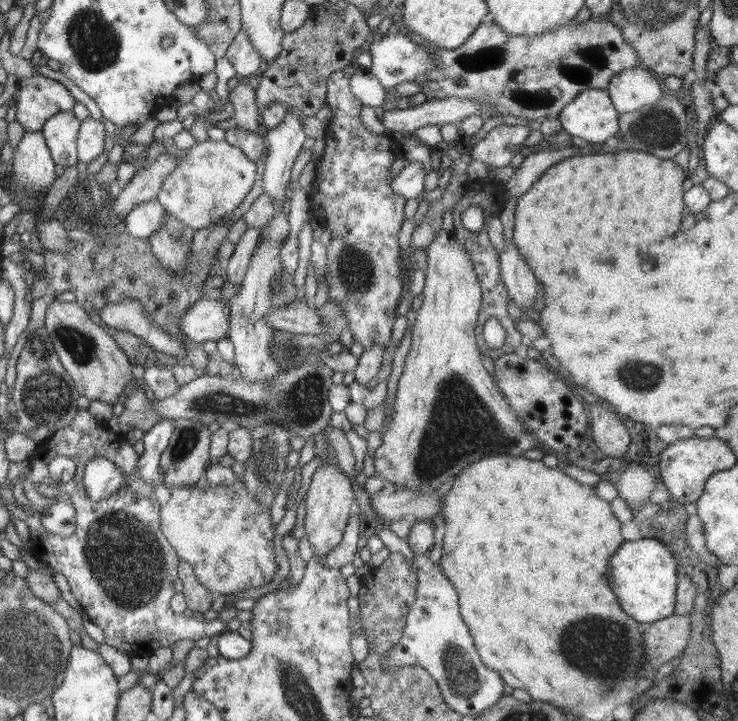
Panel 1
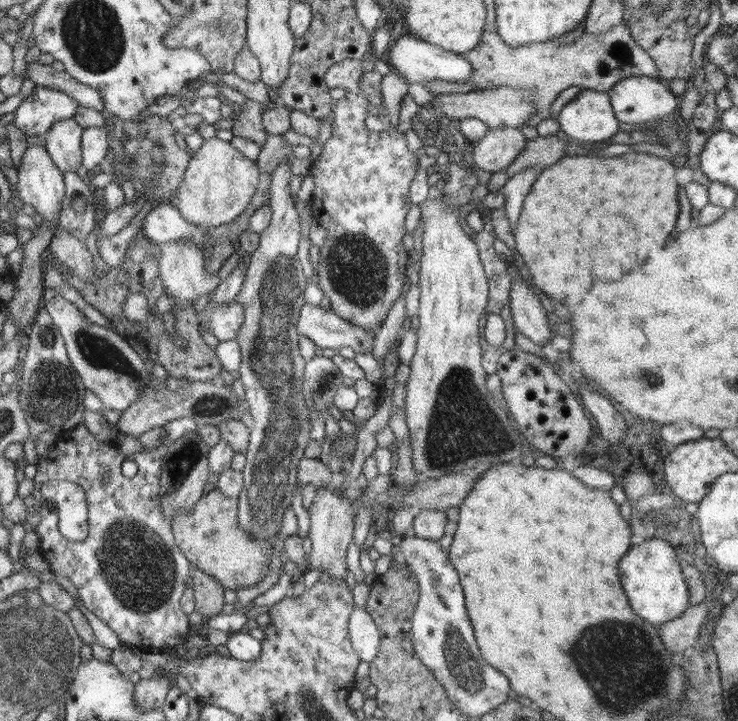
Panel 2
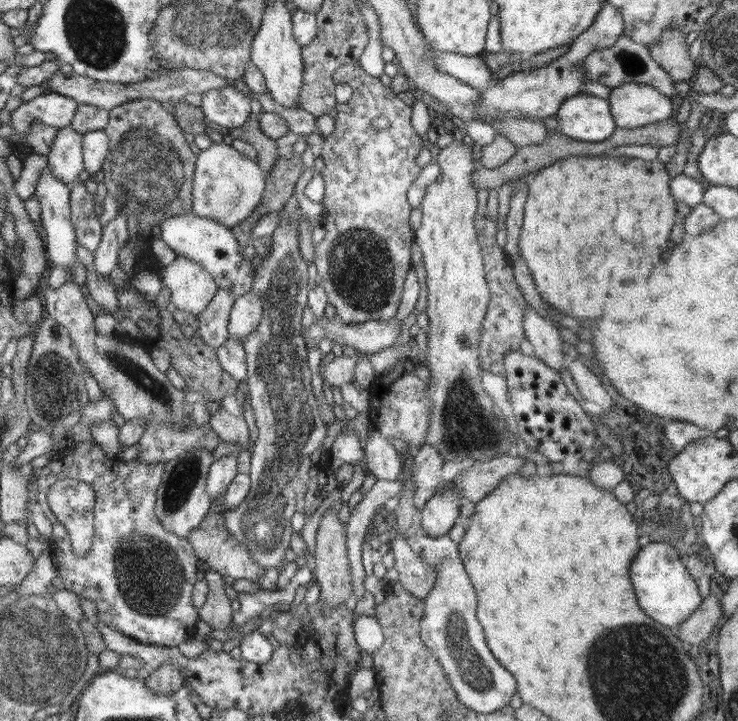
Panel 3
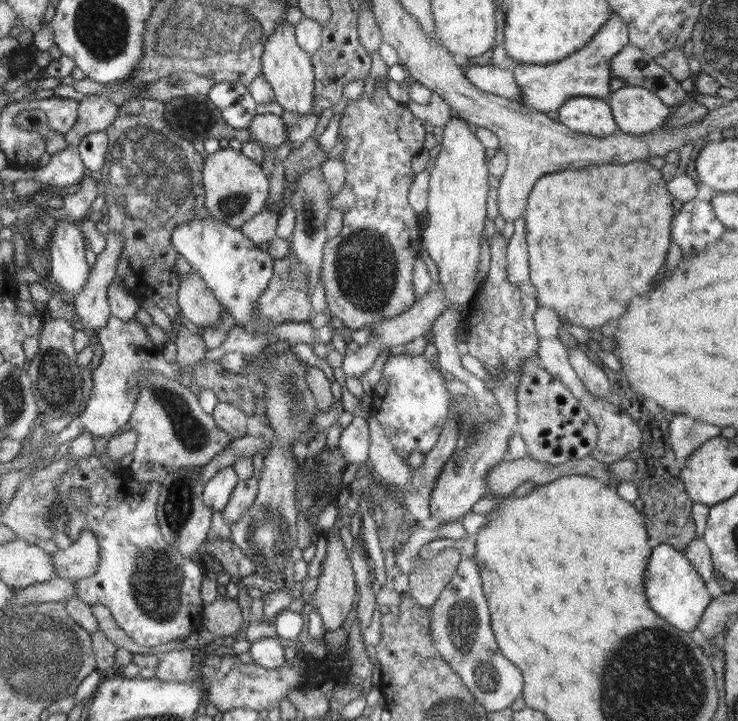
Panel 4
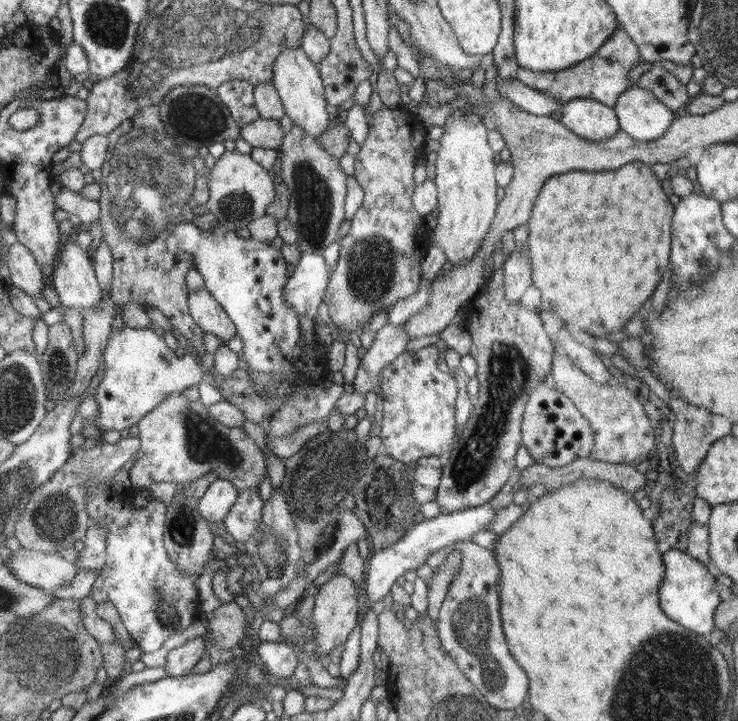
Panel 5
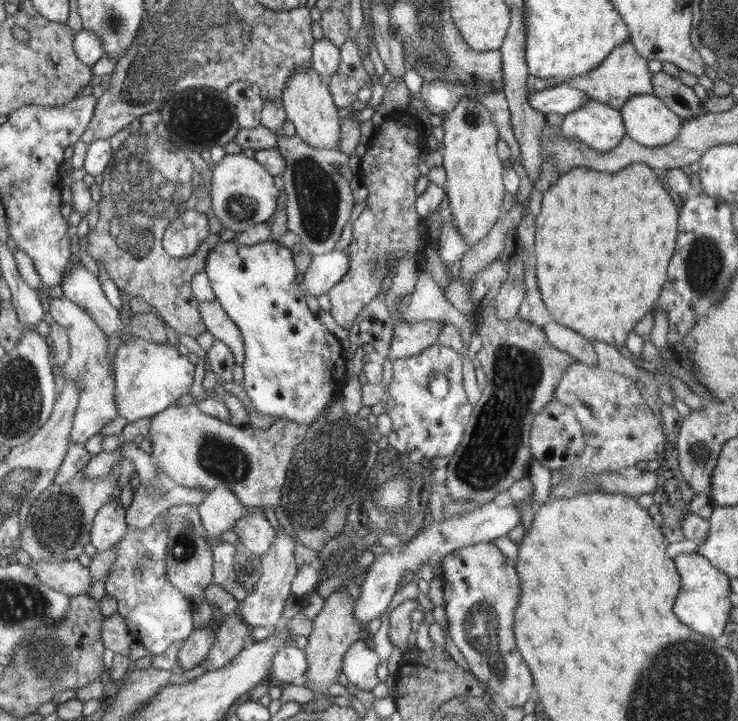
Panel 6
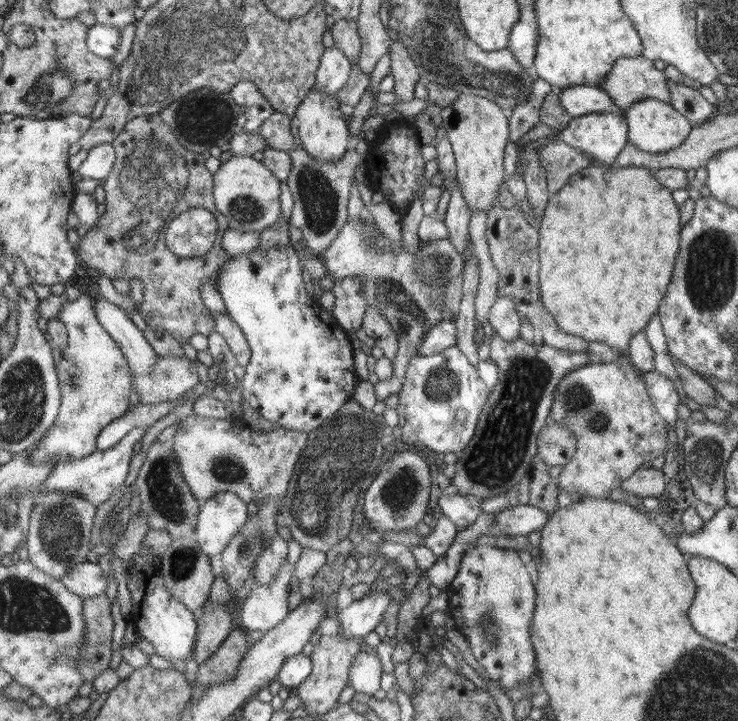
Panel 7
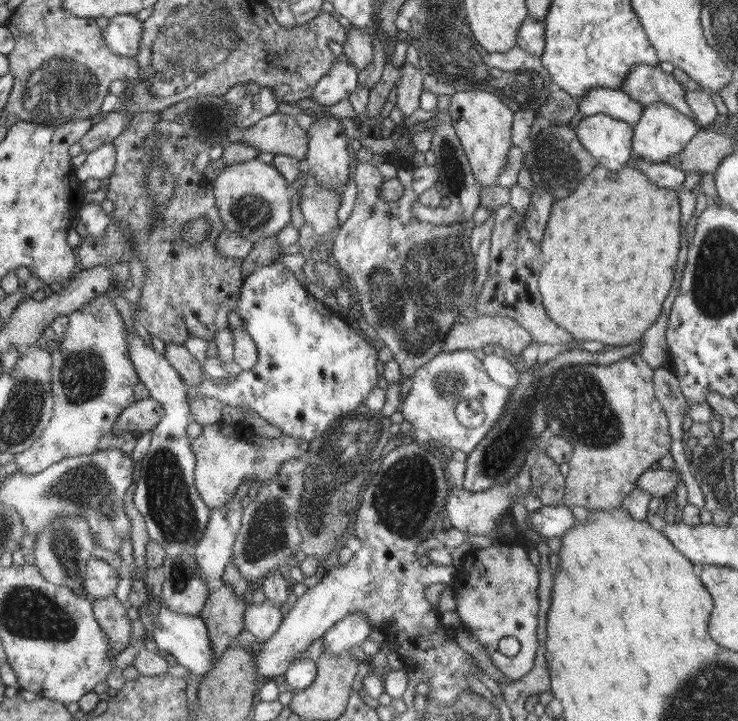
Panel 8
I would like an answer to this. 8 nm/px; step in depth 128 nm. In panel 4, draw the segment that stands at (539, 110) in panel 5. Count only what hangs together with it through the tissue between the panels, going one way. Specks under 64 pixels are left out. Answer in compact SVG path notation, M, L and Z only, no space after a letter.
M468 61L462 64L462 73L470 79L473 86L483 92L520 102L522 90L514 80L513 71L500 69L491 65L471 65Z

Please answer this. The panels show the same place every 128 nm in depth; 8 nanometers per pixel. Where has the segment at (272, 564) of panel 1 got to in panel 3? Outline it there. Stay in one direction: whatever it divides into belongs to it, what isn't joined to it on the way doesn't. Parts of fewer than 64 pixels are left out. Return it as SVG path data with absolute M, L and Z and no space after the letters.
M222 498L219 500L212 499L212 506L210 506L208 516L200 522L200 528L192 530L190 536L186 539L194 547L194 554L200 560L205 560L213 572L224 576L228 582L246 579L257 583L258 579L262 578L265 572L258 562L252 560L252 556L248 554L248 550L228 532L226 524L224 524L224 513L226 511L231 512L231 509Z

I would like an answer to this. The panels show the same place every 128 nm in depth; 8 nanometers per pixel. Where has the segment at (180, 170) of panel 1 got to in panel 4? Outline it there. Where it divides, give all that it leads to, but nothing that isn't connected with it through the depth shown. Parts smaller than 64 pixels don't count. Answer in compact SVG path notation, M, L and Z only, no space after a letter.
M231 147L220 149L214 154L208 153L202 168L202 182L204 206L209 216L236 229L255 214L262 212L269 197L270 185L264 169L244 153Z

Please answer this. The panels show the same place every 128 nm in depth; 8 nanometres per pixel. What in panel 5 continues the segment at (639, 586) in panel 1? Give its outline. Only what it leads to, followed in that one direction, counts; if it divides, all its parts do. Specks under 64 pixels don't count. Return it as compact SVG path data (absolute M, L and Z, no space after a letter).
M674 548L662 553L662 561L666 568L666 577L658 588L662 611L684 628L708 637L715 628L716 608L722 602L716 591L716 573L700 560L688 555L688 552Z

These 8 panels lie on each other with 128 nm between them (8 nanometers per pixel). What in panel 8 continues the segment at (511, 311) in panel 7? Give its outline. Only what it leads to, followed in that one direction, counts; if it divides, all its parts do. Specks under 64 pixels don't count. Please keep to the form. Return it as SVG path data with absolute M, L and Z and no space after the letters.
M478 315L476 319L468 320L463 324L457 321L452 326L450 332L448 332L448 335L446 335L446 338L444 338L442 347L443 351L446 352L462 350L474 352L477 349L483 349L488 344L498 344L498 346L502 346L504 351L507 351L510 355L521 356L523 350L532 344L532 340L532 335L509 317Z

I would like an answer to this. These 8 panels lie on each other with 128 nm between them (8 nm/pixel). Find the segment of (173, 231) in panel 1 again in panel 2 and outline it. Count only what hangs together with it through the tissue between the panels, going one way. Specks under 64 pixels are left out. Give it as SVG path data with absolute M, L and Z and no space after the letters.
M182 240L182 242L162 242L160 251L162 258L156 263L159 268L159 278L164 284L165 292L178 302L192 303L205 294L214 293L220 284L218 274L208 273L204 267L204 254L201 253L192 240Z

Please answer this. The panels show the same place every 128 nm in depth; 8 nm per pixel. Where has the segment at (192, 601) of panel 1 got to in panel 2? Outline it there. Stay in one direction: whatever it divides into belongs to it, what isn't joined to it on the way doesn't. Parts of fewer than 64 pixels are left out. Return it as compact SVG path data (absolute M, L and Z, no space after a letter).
M191 570L192 587L196 599L196 612L210 619L218 616L224 608L224 585L214 576L205 574L202 570Z

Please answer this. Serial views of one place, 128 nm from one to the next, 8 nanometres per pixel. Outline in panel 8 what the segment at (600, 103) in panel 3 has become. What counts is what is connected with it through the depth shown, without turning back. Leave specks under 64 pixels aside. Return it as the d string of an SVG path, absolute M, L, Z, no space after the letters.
M607 114L584 116L576 128L576 135L600 165L620 172L629 166L632 150L633 125Z

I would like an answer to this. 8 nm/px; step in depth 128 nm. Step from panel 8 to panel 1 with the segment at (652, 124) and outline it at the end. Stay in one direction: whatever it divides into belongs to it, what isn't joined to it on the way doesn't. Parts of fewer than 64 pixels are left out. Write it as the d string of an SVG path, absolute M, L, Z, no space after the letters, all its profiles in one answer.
M644 66L640 68L630 68L630 70L622 70L618 74L612 76L608 89L606 90L612 99L613 105L619 113L635 113L646 106L654 106L660 98L666 94L661 79L656 76L652 71Z

